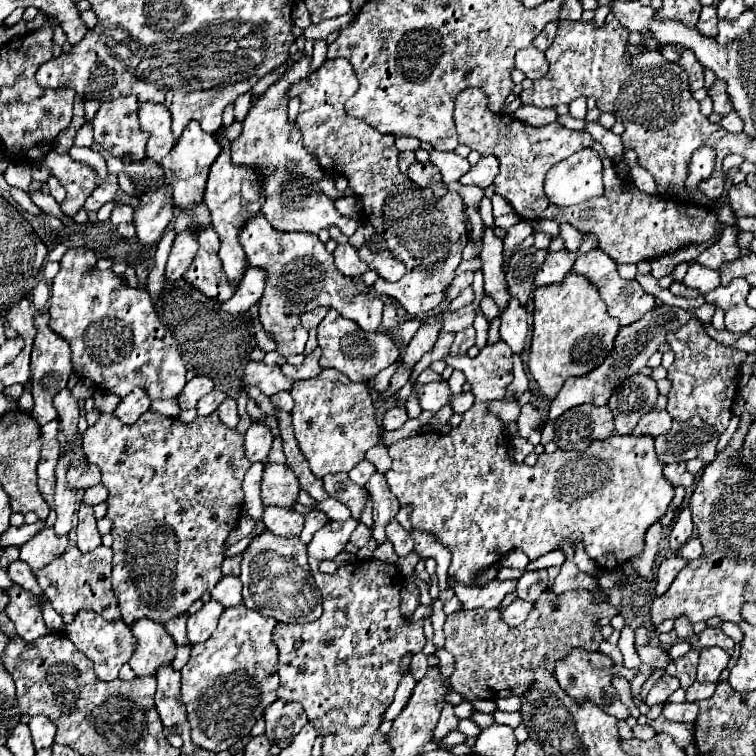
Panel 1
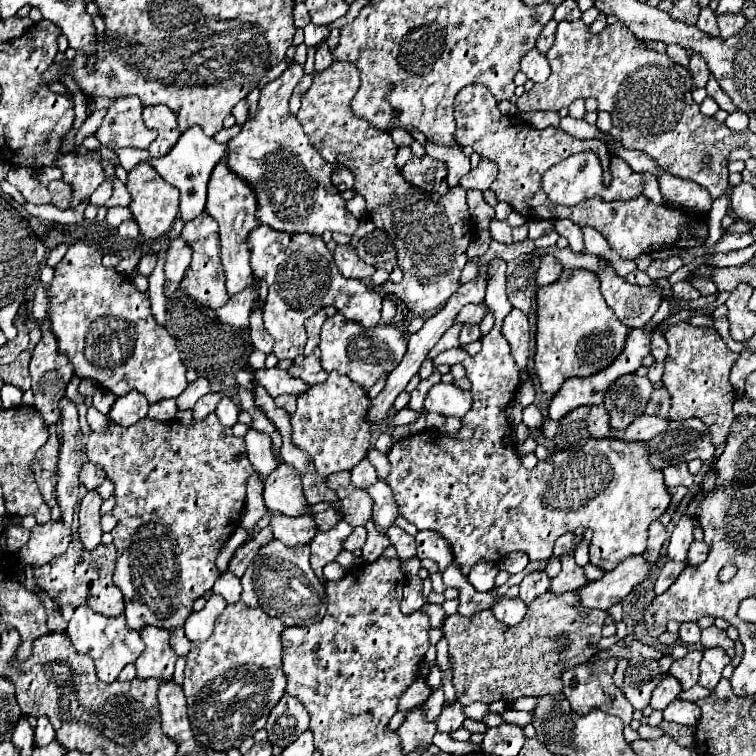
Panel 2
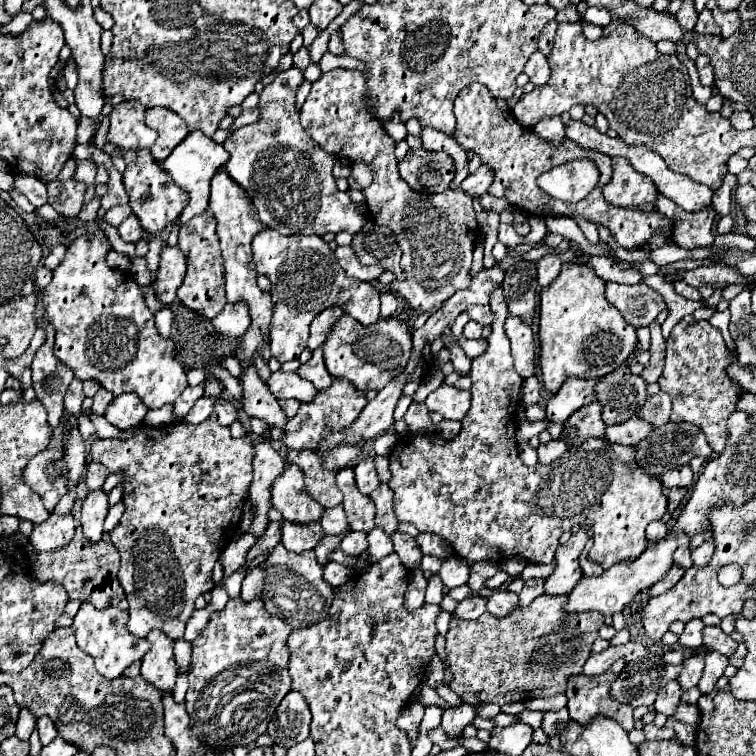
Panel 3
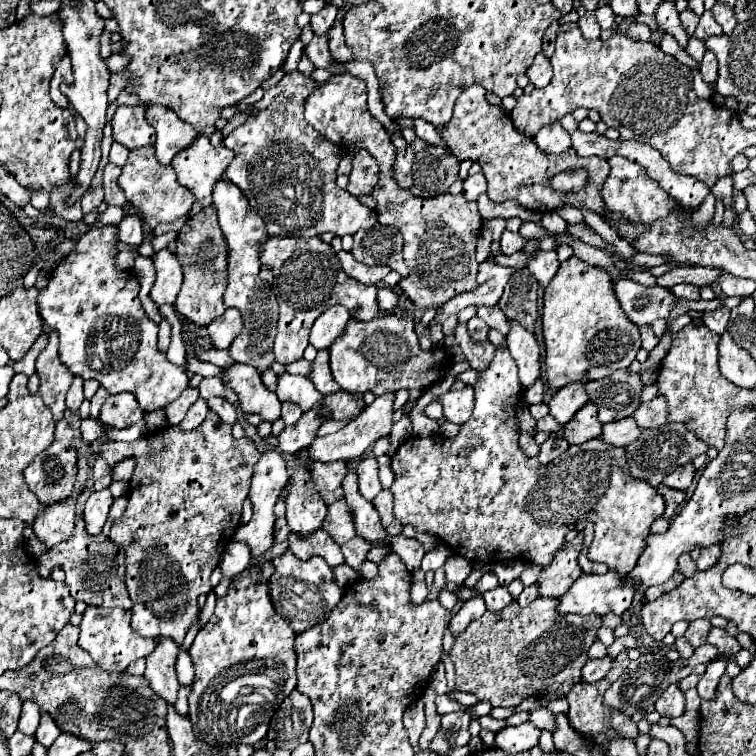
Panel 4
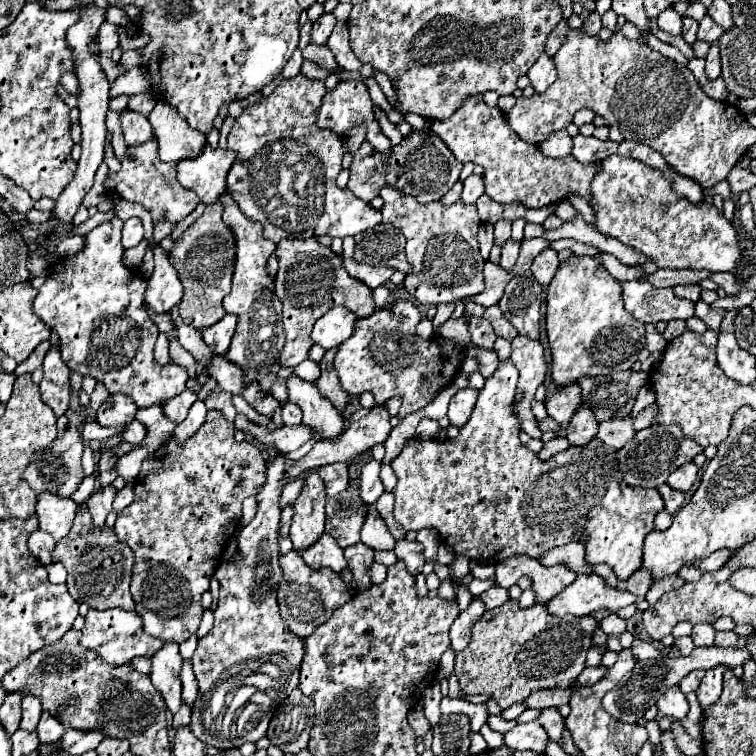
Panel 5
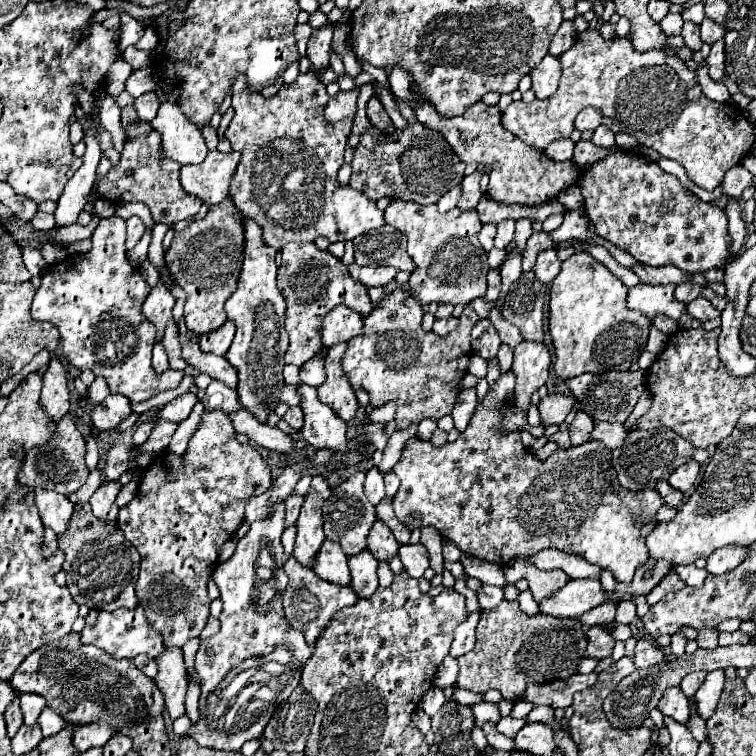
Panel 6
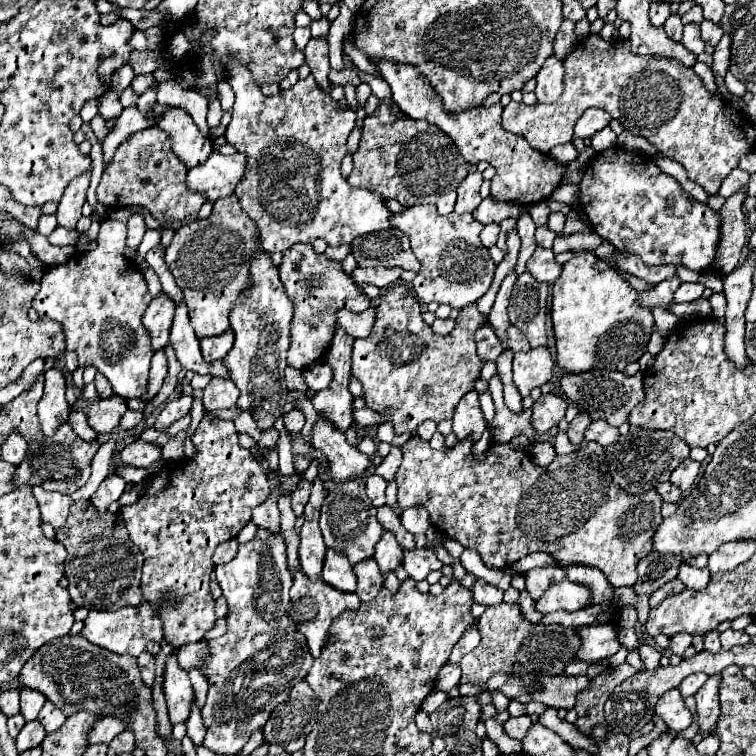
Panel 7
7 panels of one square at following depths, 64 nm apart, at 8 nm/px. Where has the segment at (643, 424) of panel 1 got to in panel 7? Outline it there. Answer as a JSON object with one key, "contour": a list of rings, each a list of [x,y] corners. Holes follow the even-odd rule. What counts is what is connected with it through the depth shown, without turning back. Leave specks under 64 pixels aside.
{"contour":[[[604,420],[592,422],[592,424],[588,426],[588,430],[586,430],[586,440],[588,440],[588,442],[590,442],[590,440],[596,440],[596,442],[602,444],[604,448],[610,446],[610,444],[614,444],[618,438],[620,438],[618,428],[610,426],[610,424],[604,422]]]}

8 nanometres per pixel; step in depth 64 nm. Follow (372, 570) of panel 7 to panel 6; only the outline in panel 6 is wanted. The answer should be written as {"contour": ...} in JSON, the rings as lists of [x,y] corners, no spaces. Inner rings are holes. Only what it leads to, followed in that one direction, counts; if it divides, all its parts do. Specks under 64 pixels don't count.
{"contour":[[[362,550],[360,554],[348,556],[348,566],[352,574],[352,590],[360,598],[370,598],[374,590],[378,588],[378,576],[376,576],[376,558],[372,558],[370,550]]]}

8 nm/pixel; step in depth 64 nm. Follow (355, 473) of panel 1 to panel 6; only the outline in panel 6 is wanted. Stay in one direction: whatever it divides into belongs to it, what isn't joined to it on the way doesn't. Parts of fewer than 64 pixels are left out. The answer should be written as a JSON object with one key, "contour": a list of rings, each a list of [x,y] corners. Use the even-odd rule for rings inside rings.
{"contour":[[[374,466],[366,472],[366,482],[364,482],[364,494],[368,498],[370,504],[378,504],[386,494],[384,494],[384,480],[382,480],[382,472]]]}

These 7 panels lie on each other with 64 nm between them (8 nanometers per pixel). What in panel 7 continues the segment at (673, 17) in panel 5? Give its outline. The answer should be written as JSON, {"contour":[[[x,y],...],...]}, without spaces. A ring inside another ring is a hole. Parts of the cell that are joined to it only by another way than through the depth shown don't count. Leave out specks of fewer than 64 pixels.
{"contour":[[[672,14],[666,22],[664,22],[664,30],[672,40],[680,40],[682,38],[682,20],[678,14]]]}

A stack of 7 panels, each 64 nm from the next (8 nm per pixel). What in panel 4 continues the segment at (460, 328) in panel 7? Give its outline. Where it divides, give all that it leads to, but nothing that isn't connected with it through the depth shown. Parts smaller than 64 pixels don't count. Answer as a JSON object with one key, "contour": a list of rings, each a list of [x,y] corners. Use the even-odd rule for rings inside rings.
{"contour":[[[402,310],[394,314],[378,314],[372,322],[358,322],[350,318],[344,334],[332,342],[328,352],[332,376],[342,390],[352,394],[364,394],[372,390],[376,396],[380,396],[384,392],[406,388],[410,390],[406,412],[414,406],[416,398],[420,398],[434,382],[440,382],[446,376],[446,370],[452,364],[452,358],[444,348],[434,348],[430,352],[420,350],[412,314]]]}

